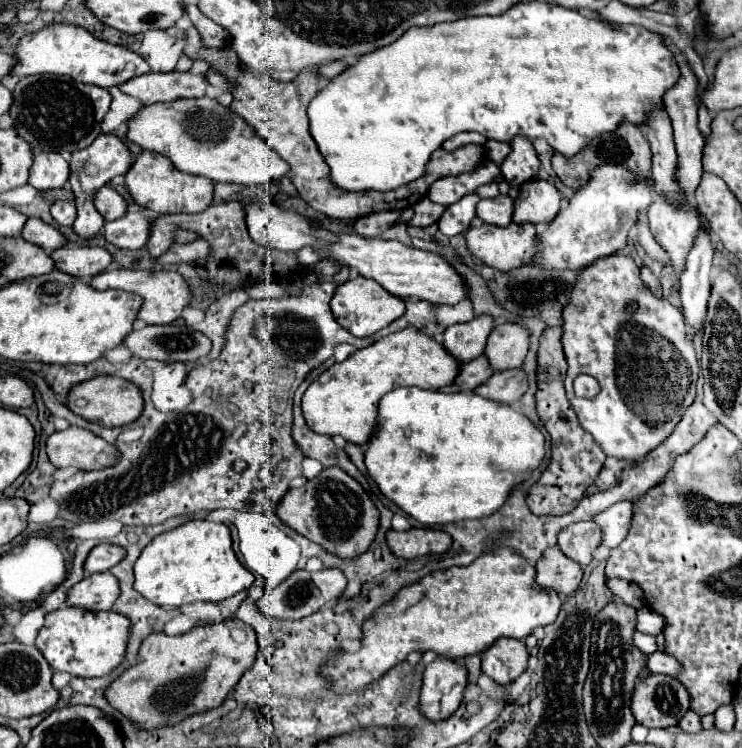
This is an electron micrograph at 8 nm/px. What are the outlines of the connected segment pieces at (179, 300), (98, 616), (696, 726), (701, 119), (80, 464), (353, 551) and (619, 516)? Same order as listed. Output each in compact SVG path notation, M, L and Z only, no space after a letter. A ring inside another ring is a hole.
M109 268L101 274L97 274L89 282L95 290L107 290L107 288L119 288L133 292L141 296L143 304L139 308L137 318L145 324L171 324L177 318L181 318L183 308L189 306L189 286L183 280L179 272L167 272L167 270L123 270L123 268Z
M63 606L45 616L35 646L41 650L51 670L67 672L81 678L107 676L125 656L129 636L129 620L119 612L87 612L83 608Z
M687 712L681 722L679 722L679 728L685 730L685 732L701 732L701 718L695 714L695 712Z
M698 101L698 128L703 132L703 136L709 136L711 132L711 114L705 110L705 106Z
M69 426L63 432L53 432L47 438L47 456L55 468L73 466L77 470L101 470L117 464L119 452L115 446L99 440L93 432L79 426Z
M337 466L325 468L317 478L305 486L289 490L277 506L281 522L311 542L319 544L325 552L331 552L343 560L361 556L375 540L379 528L379 510L365 494L361 484Z
M621 502L613 504L611 508L599 512L593 516L593 522L601 528L603 532L603 546L615 548L621 544L621 540L627 536L627 528L631 526L631 502Z

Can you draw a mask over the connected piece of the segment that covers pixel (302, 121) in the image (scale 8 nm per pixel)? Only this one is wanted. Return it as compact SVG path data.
M191 26L185 30L185 54L195 60L205 60L209 66L217 68L221 74L225 74L229 80L233 80L237 86L233 92L233 102L231 110L235 110L239 116L251 124L263 140L275 148L275 152L289 164L289 178L295 184L299 196L317 212L329 216L329 218L339 218L339 220L357 220L361 216L373 214L373 212L383 212L383 210L407 210L415 206L421 198L427 196L429 186L445 176L457 176L459 172L471 172L485 160L485 150L481 146L463 146L455 152L447 152L439 148L435 154L431 154L431 160L427 162L425 174L419 176L419 180L413 180L411 184L405 184L397 190L391 192L345 192L339 186L329 182L329 166L325 164L323 156L319 156L319 150L315 148L315 140L311 140L309 134L309 124L307 124L307 104L311 98L317 94L317 84L319 76L315 76L313 70L303 70L293 82L281 84L281 82L271 82L265 84L257 76L253 76L243 64L239 64L239 58L235 52L229 48L205 48L201 44L201 36L197 30Z

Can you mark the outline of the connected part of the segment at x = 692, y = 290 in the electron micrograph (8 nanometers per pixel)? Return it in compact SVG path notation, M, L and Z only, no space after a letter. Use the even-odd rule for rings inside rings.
M699 230L695 248L687 258L687 268L681 280L681 304L683 316L687 322L687 336L693 338L701 332L707 312L707 300L711 294L711 264L713 260L713 242L707 230Z

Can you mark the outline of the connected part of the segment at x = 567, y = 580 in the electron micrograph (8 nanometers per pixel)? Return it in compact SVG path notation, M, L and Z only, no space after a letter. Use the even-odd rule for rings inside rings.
M557 546L547 548L535 564L535 582L541 588L551 588L557 594L573 594L579 588L583 570L579 564L571 562Z

